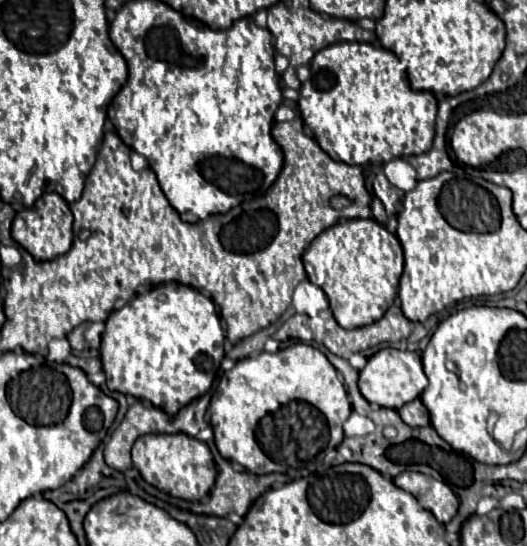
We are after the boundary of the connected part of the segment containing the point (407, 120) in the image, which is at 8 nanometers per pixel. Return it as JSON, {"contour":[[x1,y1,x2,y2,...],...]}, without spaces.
{"contour":[[334,43,322,49,310,61,310,77,300,87,298,111,302,121,314,133,318,145,338,161,348,165,384,165,396,157,410,157,432,147,438,101,430,91,412,91,406,69,400,59,382,47,370,43]]}

